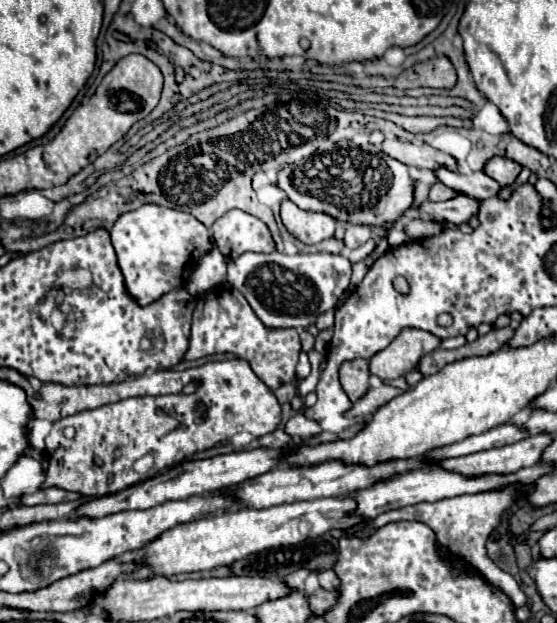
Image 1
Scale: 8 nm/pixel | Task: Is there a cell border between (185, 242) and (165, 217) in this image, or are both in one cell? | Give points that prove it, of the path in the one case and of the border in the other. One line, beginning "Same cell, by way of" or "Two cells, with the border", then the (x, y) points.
Same cell, by way of (175, 232)

